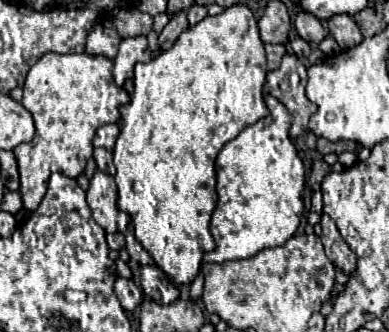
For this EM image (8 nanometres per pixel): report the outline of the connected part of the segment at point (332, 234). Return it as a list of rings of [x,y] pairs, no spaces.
[[[322,215],[322,243],[324,243],[324,249],[326,249],[326,257],[338,267],[342,269],[346,275],[350,275],[354,269],[356,269],[356,257],[354,253],[350,251],[350,247],[342,241],[334,221],[328,217],[328,215]]]

